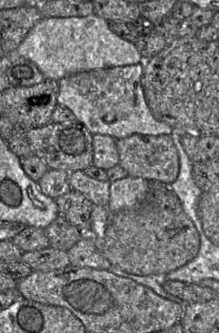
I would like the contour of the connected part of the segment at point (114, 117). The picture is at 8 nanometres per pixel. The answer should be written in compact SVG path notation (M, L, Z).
M144 62L79 72L60 80L57 104L70 109L76 120L93 135L110 135L122 139L133 134L171 135L173 128L152 115L143 93L141 79Z

